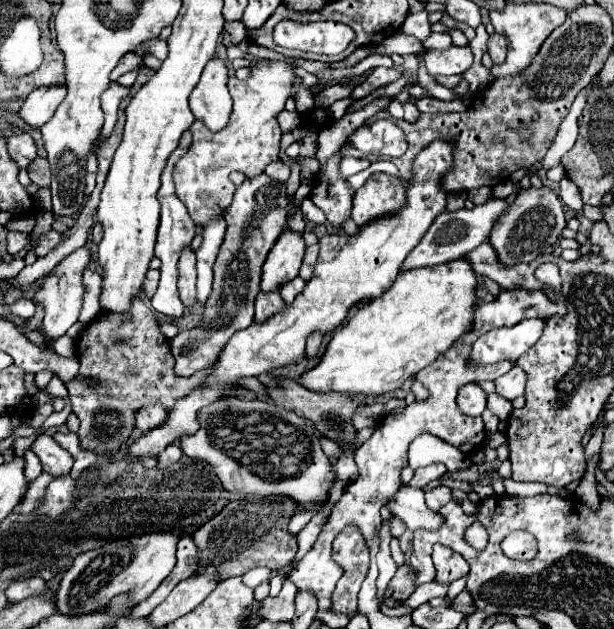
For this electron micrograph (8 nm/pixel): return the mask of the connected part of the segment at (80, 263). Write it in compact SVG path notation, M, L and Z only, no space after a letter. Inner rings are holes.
M78 247L74 249L68 257L64 257L54 271L44 279L42 287L36 291L36 295L32 297L34 305L40 305L44 309L44 319L42 325L46 329L46 335L56 339L60 335L64 335L80 317L80 309L82 309L82 297L84 297L84 283L82 283L82 273L88 267L88 263L92 261L92 251L90 247ZM50 311L50 317L48 317Z

